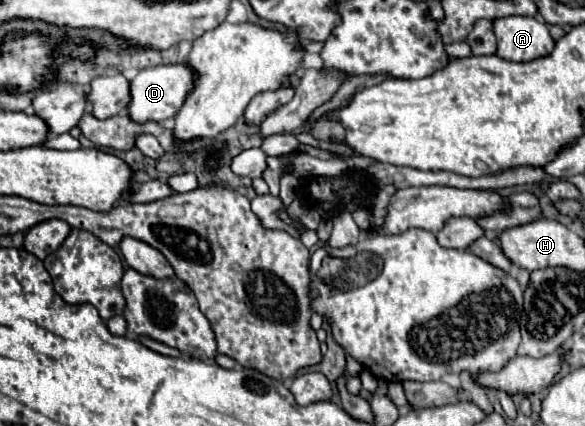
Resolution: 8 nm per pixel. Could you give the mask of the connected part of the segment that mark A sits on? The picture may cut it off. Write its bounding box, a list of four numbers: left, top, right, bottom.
[495,16,555,62]

